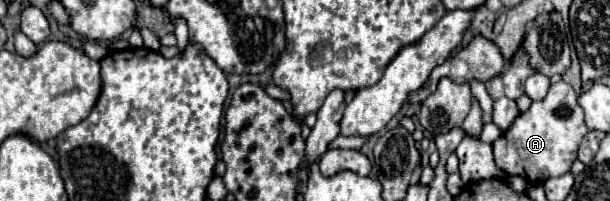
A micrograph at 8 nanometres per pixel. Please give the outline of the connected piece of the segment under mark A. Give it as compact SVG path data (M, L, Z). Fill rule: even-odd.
M559 81L549 87L549 93L545 99L533 101L531 107L527 111L519 113L515 117L513 125L505 133L501 133L501 137L497 137L493 141L495 165L497 165L497 169L501 169L507 175L519 175L531 185L541 185L551 177L561 177L571 171L571 165L577 161L577 149L579 149L579 143L585 137L585 133L587 133L587 125L583 121L583 109L577 103L577 93L573 91L573 87L569 83Z

